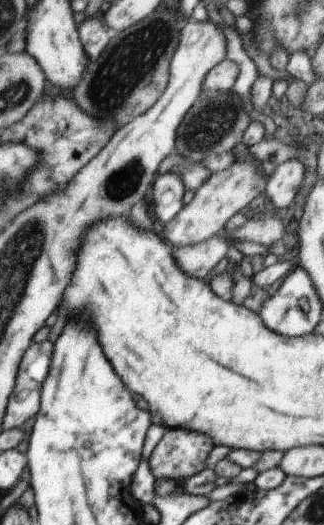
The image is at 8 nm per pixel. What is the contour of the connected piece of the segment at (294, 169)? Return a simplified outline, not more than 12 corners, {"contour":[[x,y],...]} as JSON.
{"contour":[[283,163],[269,178],[266,195],[279,211],[300,195],[305,167]]}

